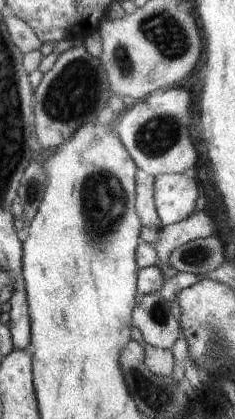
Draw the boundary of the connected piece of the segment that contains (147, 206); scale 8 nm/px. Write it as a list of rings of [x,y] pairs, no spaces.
[[[138,169],[135,175],[136,201],[135,211],[138,214],[141,227],[160,230],[163,226],[155,209],[155,187],[153,187],[154,177],[147,175],[145,171]]]

